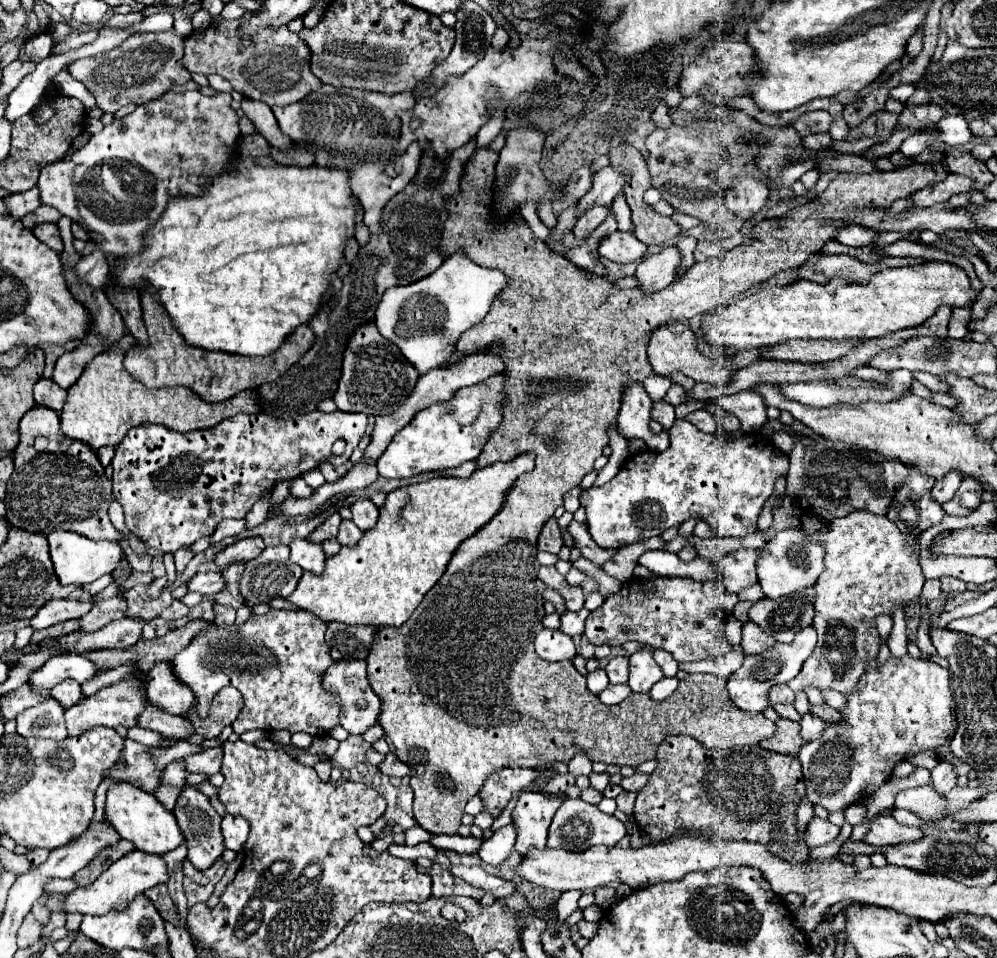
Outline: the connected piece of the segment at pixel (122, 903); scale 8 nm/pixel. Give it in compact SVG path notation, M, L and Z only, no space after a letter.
M132 850L128 856L116 860L108 870L104 870L96 882L90 886L78 888L78 892L72 892L64 900L64 912L80 912L80 914L106 914L112 908L126 908L126 904L136 896L142 894L144 890L156 886L156 884L166 884L170 878L166 862L158 854L148 854L142 850Z

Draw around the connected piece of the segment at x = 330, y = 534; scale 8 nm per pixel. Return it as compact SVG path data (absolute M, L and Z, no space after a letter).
M332 514L320 528L316 528L310 536L308 536L308 540L312 540L314 544L322 544L324 540L330 540L330 538L336 538L336 534L338 534L338 526L340 526L340 516L338 514Z

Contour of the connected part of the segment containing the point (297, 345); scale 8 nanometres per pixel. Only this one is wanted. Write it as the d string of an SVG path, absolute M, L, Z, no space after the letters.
M144 310L144 324L150 336L146 348L134 346L126 358L124 368L130 372L134 380L140 380L148 388L162 386L186 386L202 400L208 402L224 402L244 390L254 390L266 382L274 382L280 378L290 366L294 366L314 344L314 332L304 324L296 328L294 334L286 338L278 352L266 358L248 358L248 356L232 356L222 352L204 352L202 348L190 346L172 326L168 316L162 316L162 310Z

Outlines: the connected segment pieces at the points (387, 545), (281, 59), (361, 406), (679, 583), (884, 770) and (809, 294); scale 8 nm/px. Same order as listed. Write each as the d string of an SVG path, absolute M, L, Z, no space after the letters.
M526 452L508 462L494 462L486 468L480 468L468 478L434 478L390 492L386 496L386 504L380 508L376 528L364 532L362 540L354 548L340 548L336 556L328 558L322 576L304 572L300 584L288 600L298 608L314 612L324 622L336 620L342 624L366 624L376 628L402 626L418 608L426 592L440 580L458 546L484 528L484 524L488 524L488 520L492 520L502 510L508 490L520 474L534 468L534 458L534 452Z
M210 26L208 30L194 32L186 38L182 66L190 74L220 74L244 98L260 100L268 106L294 104L322 86L322 82L310 72L308 46L288 28L278 28L276 32L260 32L260 36L244 52L240 52L238 46L240 38L236 32L220 32L218 28Z
M364 324L364 328L358 328L352 334L352 340L344 352L340 388L336 390L334 402L344 412L364 412L368 416L388 414L408 398L408 392L412 392L416 380L418 372L412 364L408 364L408 360L404 360L402 352L384 340L374 324Z
M632 578L618 594L606 598L598 610L590 612L584 636L594 646L608 644L614 648L620 648L628 640L636 640L670 652L676 662L704 660L710 656L718 658L732 650L724 638L724 594L724 584L718 580Z
M908 654L900 660L888 658L884 666L872 660L872 664L868 664L868 672L860 678L856 692L848 696L848 704L842 716L842 724L826 726L820 740L806 742L798 752L798 760L802 764L802 774L806 782L806 798L814 806L822 806L828 812L844 810L852 802L872 796L892 776L894 766L906 760L906 756L924 750L934 750L948 742L956 728L954 696L948 682L948 670L922 658L914 660Z
M926 262L922 266L910 268L890 268L878 272L870 280L864 282L848 282L846 278L832 278L826 284L816 284L810 280L796 280L788 286L760 286L754 294L742 298L740 302L728 306L722 314L710 314L702 322L706 332L706 340L712 346L728 346L734 350L752 350L766 348L768 344L778 344L792 338L802 340L868 340L882 336L884 332L896 332L902 328L910 328L922 324L936 312L938 306L958 306L964 308L970 302L976 302L978 294L974 294L970 286L970 278L964 270L948 262Z

